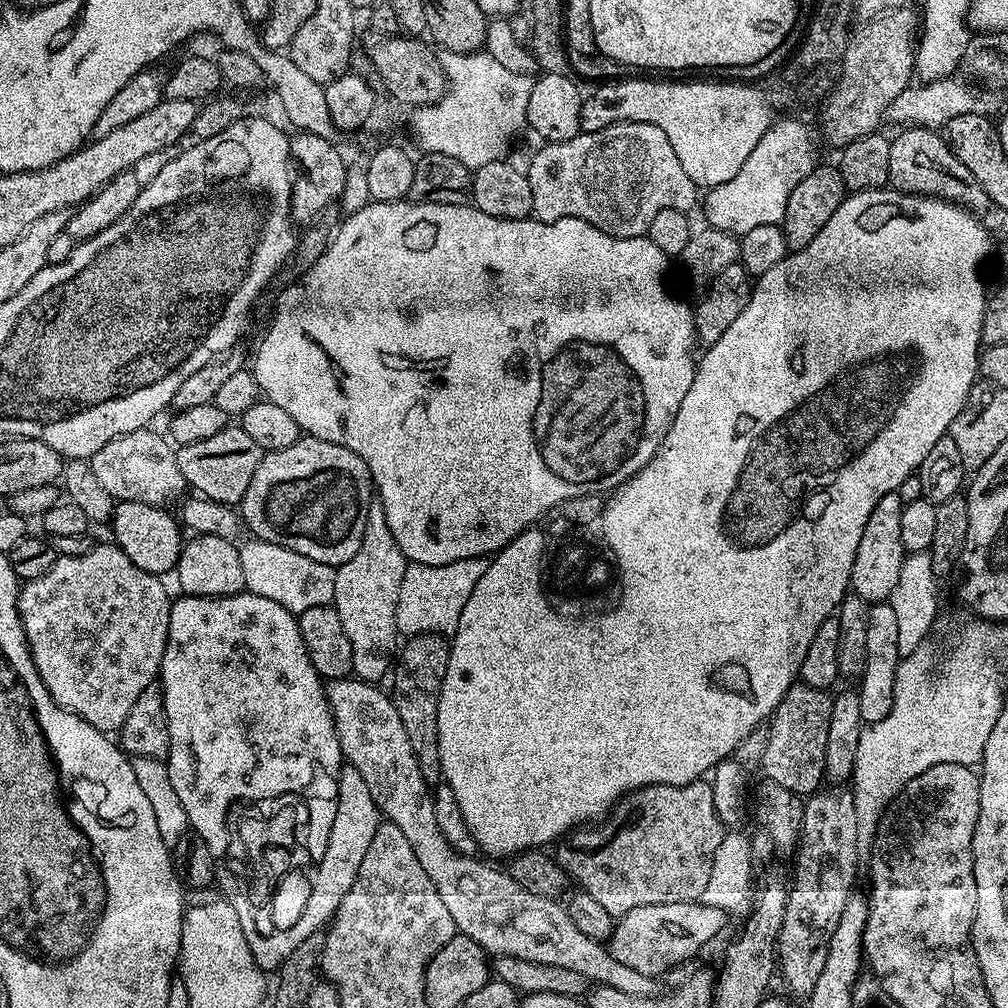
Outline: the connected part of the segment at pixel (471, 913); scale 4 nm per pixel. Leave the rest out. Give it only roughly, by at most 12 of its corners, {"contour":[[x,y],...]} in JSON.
{"contour":[[327,681],[340,755],[414,846],[457,933],[634,998],[563,903],[463,856],[383,687]]}

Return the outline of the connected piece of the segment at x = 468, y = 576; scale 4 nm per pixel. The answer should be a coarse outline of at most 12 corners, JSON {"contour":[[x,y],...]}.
{"contour":[[489,557],[413,564],[396,603],[401,637],[448,638]]}

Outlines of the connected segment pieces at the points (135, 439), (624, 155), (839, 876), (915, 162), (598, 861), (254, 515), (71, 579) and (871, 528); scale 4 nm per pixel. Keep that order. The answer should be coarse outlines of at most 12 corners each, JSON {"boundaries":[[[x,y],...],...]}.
{"boundaries":[[[147,427],[90,457],[113,501],[185,495],[177,449]],[[646,122],[545,143],[535,219],[619,240],[691,210],[695,182]],[[832,786],[804,800],[776,939],[811,996],[856,880],[858,814]],[[939,131],[890,140],[887,181],[973,214],[990,208],[978,178]],[[707,779],[621,796],[554,859],[619,918],[699,901],[726,825]],[[304,434],[265,452],[253,537],[339,566],[373,498],[358,454]],[[117,544],[24,592],[56,705],[116,734],[173,597]],[[898,492],[878,498],[854,554],[851,591],[891,597],[905,550]]]}

